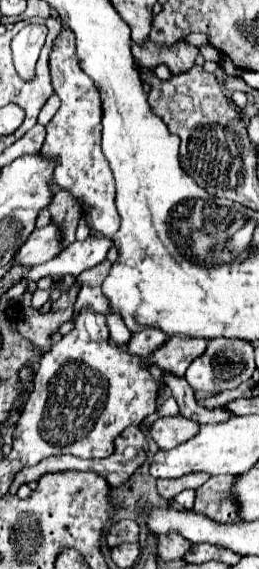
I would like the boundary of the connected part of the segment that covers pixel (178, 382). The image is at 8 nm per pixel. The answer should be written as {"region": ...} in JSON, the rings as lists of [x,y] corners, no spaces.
{"region":[[[166,373],[164,383],[172,391],[172,397],[178,403],[182,417],[194,419],[198,423],[222,423],[222,421],[228,421],[230,417],[234,417],[234,413],[230,413],[226,407],[206,409],[206,407],[198,405],[194,391],[190,389],[190,385],[186,385],[184,377],[174,377],[172,373]]]}

